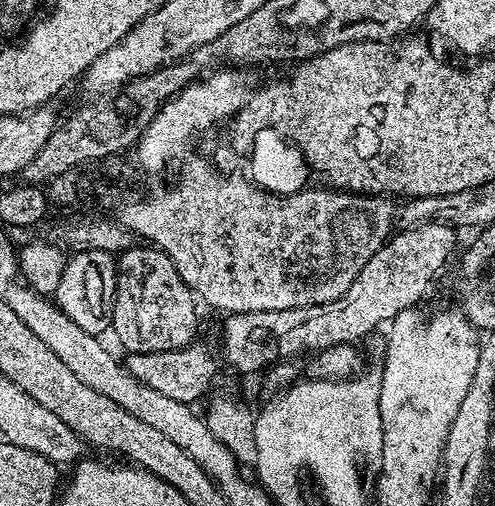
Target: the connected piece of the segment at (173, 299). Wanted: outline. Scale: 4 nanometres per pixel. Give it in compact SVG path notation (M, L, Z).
M134 247L118 254L118 281L111 304L111 329L127 353L157 353L184 349L196 340L197 298L181 279L177 267L160 249Z

